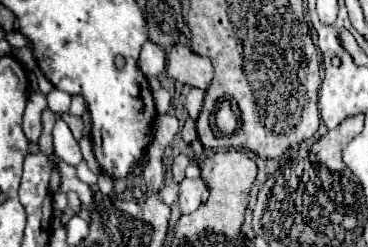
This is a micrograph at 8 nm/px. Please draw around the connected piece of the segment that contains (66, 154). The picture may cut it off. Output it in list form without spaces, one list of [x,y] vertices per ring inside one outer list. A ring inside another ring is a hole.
[[[57,119],[55,127],[53,127],[53,145],[55,145],[55,153],[69,165],[79,165],[81,151],[79,151],[79,143],[75,141],[69,125],[63,119]]]

